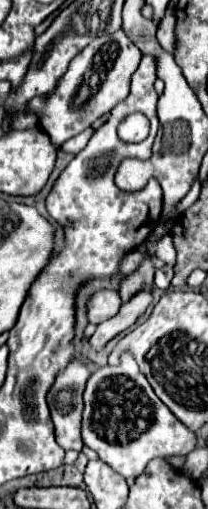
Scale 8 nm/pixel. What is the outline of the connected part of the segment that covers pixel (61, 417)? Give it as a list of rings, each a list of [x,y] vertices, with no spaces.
[[[80,362],[72,364],[56,378],[48,392],[48,406],[52,422],[56,426],[56,442],[64,450],[82,450],[82,392],[90,370]]]

